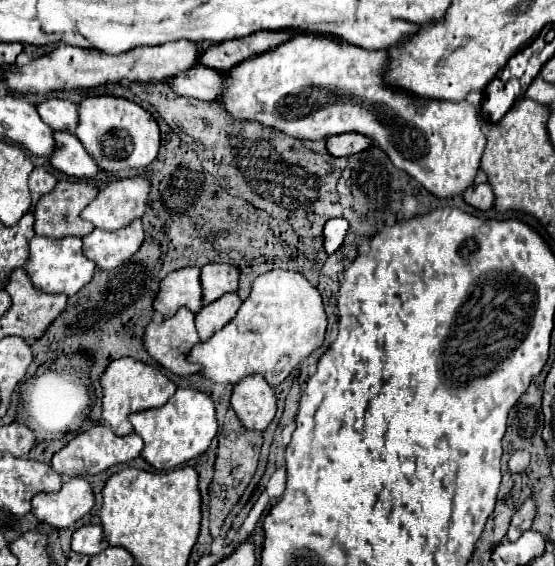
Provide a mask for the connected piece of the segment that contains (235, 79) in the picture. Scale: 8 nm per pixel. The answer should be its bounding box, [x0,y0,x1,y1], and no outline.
[198,32,486,198]

